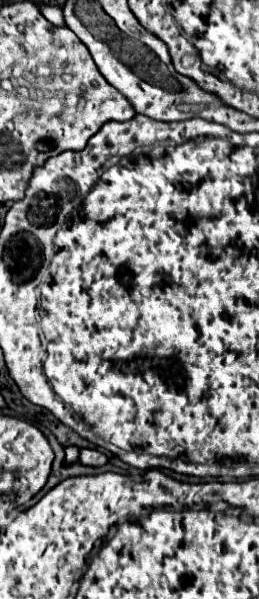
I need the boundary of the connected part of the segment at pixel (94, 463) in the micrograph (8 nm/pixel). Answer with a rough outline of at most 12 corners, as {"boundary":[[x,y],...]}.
{"boundary":[[82,449],[80,463],[90,467],[106,465],[106,455],[96,449]]}

